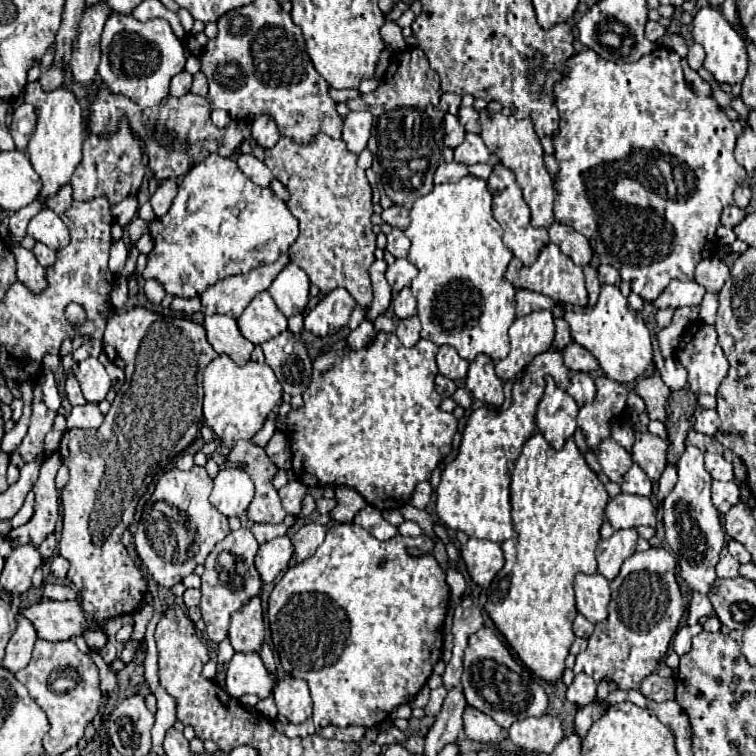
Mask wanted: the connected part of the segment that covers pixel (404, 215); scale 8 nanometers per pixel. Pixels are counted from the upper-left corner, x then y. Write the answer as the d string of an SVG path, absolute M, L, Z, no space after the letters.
M392 204L388 210L382 212L382 220L394 228L400 228L400 230L406 230L408 224L410 224L410 218L408 218L408 210L406 208L400 208L396 204Z

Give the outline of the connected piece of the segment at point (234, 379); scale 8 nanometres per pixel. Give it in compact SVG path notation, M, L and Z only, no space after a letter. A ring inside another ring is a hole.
M218 356L204 370L204 420L226 448L236 440L258 434L280 400L282 386L268 364L248 362L246 366L238 366L232 358Z

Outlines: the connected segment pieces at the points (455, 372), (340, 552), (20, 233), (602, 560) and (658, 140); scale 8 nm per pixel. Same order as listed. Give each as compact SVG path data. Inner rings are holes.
M440 346L436 352L438 372L450 380L462 380L468 372L468 360L460 358L452 346Z
M340 524L340 526L332 526L328 530L326 540L318 546L314 556L302 560L300 564L290 566L286 570L286 574L282 576L282 580L274 586L274 590L268 598L268 620L270 620L274 650L280 656L282 668L290 676L302 678L308 682L312 702L314 702L312 720L316 726L338 726L338 728L356 726L356 724L366 726L366 728L376 726L376 724L384 722L390 716L390 712L394 708L398 708L400 704L410 704L414 700L414 696L418 694L418 690L426 684L428 676L432 674L434 664L442 658L442 626L444 626L448 598L450 598L450 586L446 584L446 572L436 562L432 548L434 548L434 542L426 534L416 536L416 538L406 538L406 536L396 534L390 540L380 542L370 532L366 532L364 528L360 528L356 524ZM408 548L418 548L422 552L422 556L410 556Z
M26 86L22 98L24 98L24 102L34 104L36 110L38 110L38 124L36 124L36 130L34 130L26 150L28 150L30 162L32 162L34 170L40 174L44 186L42 186L38 198L32 204L20 208L10 218L10 224L8 224L10 234L18 242L26 236L26 226L28 226L30 218L36 216L40 210L44 210L46 200L52 198L64 184L70 182L70 176L74 174L76 166L82 160L82 142L84 142L82 108L80 108L78 100L74 98L74 94L70 90L60 88L60 90L54 90L54 92L44 92L42 86Z
M634 528L630 530L616 530L608 540L600 540L596 548L596 560L598 560L598 572L614 580L616 572L620 572L620 564L636 552L636 540L638 532Z
M656 48L650 54L642 56L638 62L628 64L616 64L610 60L600 58L594 50L582 50L568 60L564 60L566 72L562 72L562 78L554 84L554 106L558 108L558 132L554 134L554 158L558 162L558 178L554 180L556 200L554 200L554 218L560 224L570 224L574 230L584 234L592 246L592 250L598 254L602 264L614 266L622 280L630 282L632 292L638 294L642 300L654 302L660 292L670 284L670 280L694 280L694 268L696 264L714 254L714 242L716 242L716 230L720 226L720 214L726 206L734 204L732 192L736 186L746 178L746 170L736 162L734 158L734 146L736 138L742 134L742 124L736 120L730 120L728 114L718 106L718 102L712 96L700 98L692 92L692 88L684 80L684 72L680 66L680 56L670 48Z

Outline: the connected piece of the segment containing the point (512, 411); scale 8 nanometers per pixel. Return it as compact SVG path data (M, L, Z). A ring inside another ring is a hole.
M550 348L542 354L538 354L522 372L520 378L514 378L514 386L512 386L512 404L508 410L488 410L488 408L478 408L470 414L464 432L462 432L462 444L460 450L456 454L454 460L450 460L444 470L442 470L442 480L438 484L438 502L436 502L436 510L438 510L438 518L446 528L452 530L462 530L472 538L484 538L484 540L492 540L492 542L504 542L504 540L516 540L516 532L512 526L512 518L510 518L510 476L512 476L512 468L514 468L514 460L516 456L522 452L524 442L534 434L536 430L536 422L534 422L534 414L536 414L536 406L544 394L544 386L546 386L546 376L554 377L556 383L559 382L559 388L566 389L570 382L570 370L564 366L562 362L562 352L556 348Z

